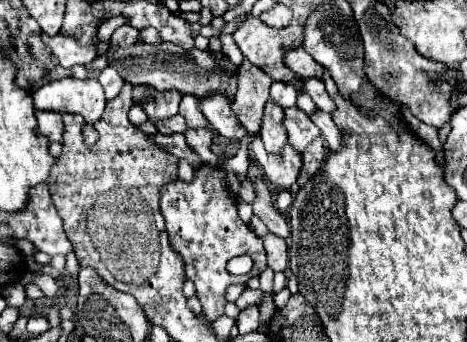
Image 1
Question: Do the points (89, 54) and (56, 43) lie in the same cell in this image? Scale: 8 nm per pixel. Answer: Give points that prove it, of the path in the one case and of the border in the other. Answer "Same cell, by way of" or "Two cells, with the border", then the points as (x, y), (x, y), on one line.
Same cell, by way of (72, 49)

